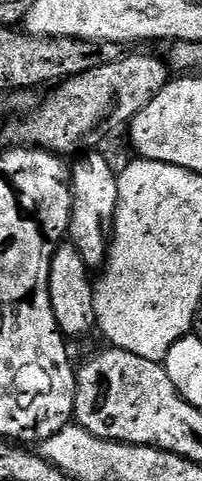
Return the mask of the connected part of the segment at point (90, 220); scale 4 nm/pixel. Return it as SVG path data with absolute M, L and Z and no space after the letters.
M84 153L70 167L72 185L72 220L68 226L67 238L71 246L78 249L82 261L90 269L96 269L105 262L100 255L100 236L107 234L115 219L118 197L118 175L116 169L100 153Z

